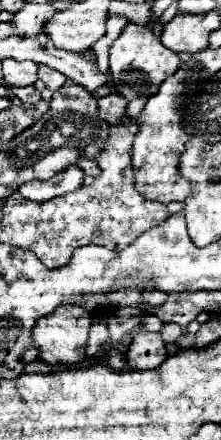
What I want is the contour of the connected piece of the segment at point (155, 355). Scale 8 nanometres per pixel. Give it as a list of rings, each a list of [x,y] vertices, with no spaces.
[[[148,331],[136,333],[132,345],[128,347],[126,359],[130,369],[160,367],[168,359],[162,333],[148,333]]]

